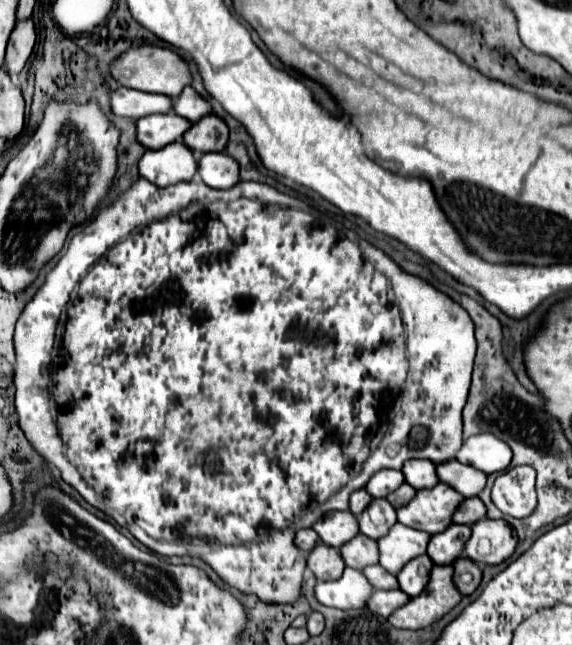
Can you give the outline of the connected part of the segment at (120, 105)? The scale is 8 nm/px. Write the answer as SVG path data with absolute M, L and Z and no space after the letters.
M117 88L115 92L111 92L109 104L115 116L133 118L133 120L171 110L171 98L147 92L135 92L131 88Z

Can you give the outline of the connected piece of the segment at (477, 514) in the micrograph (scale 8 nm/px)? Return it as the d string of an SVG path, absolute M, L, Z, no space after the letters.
M465 498L453 514L455 524L467 524L467 526L481 518L485 518L485 506L479 498Z

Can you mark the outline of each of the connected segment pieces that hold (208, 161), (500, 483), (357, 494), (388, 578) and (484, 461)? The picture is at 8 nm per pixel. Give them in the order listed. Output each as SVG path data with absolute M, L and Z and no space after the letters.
M207 152L197 162L197 176L209 188L231 188L239 182L239 164L225 152Z
M515 466L499 474L493 490L493 504L513 518L525 518L535 510L535 470L531 466Z
M355 490L351 494L351 498L349 498L349 512L355 514L355 516L359 516L367 508L369 502L371 502L371 496L365 490Z
M373 564L373 566L367 566L363 568L363 574L365 578L371 582L373 588L377 590L391 590L391 588L399 588L397 580L393 574L389 574L385 568L381 568L379 564Z
M483 432L463 440L457 452L457 460L483 470L485 474L503 472L511 462L511 448L497 436Z

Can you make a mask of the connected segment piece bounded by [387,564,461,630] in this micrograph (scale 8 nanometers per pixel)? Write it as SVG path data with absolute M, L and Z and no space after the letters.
M433 566L425 590L397 608L387 620L395 628L425 628L443 618L459 600L461 594L453 586L453 566Z

